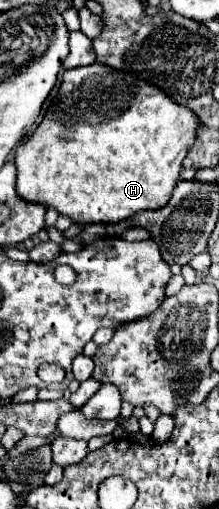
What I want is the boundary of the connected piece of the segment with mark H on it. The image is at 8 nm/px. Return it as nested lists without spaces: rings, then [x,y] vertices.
[[[92,63],[86,67],[78,67],[78,69],[70,69],[64,71],[62,75],[62,85],[60,91],[56,95],[56,99],[52,101],[52,105],[48,107],[42,123],[38,125],[38,129],[32,133],[32,137],[28,141],[24,141],[18,149],[16,149],[16,169],[18,169],[18,183],[16,183],[16,191],[22,199],[34,201],[34,203],[44,203],[48,207],[56,207],[62,215],[68,215],[74,223],[78,225],[88,225],[88,223],[118,223],[138,211],[146,211],[146,209],[158,209],[164,207],[180,179],[180,171],[182,171],[182,161],[186,157],[186,153],[190,151],[190,147],[194,145],[196,133],[198,133],[198,125],[200,119],[194,115],[194,111],[190,111],[184,105],[178,105],[176,101],[172,101],[170,97],[166,97],[166,93],[144,81],[144,79],[136,79],[130,73],[124,71],[116,71],[108,65],[102,63]]]

